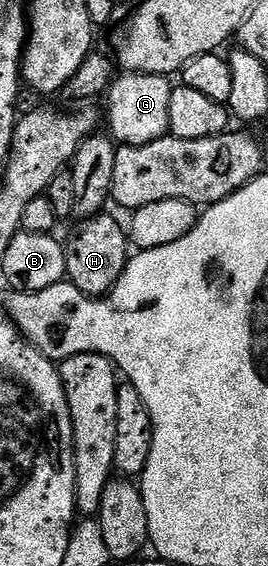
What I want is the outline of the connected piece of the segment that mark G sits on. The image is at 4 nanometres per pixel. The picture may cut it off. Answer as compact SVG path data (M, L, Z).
M123 72L106 91L105 122L111 125L109 134L119 146L144 146L169 134L169 100L173 82L162 74L132 74Z

